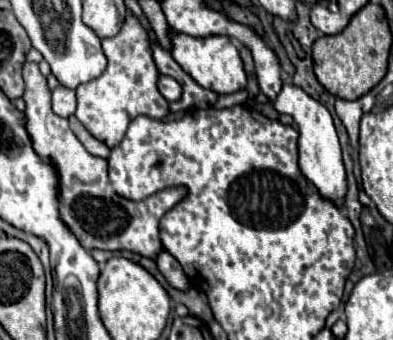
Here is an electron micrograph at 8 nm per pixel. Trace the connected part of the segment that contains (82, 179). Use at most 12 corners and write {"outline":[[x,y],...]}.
{"outline":[[24,63],[26,131],[56,165],[60,219],[84,249],[156,259],[158,221],[184,195],[118,197]]}

